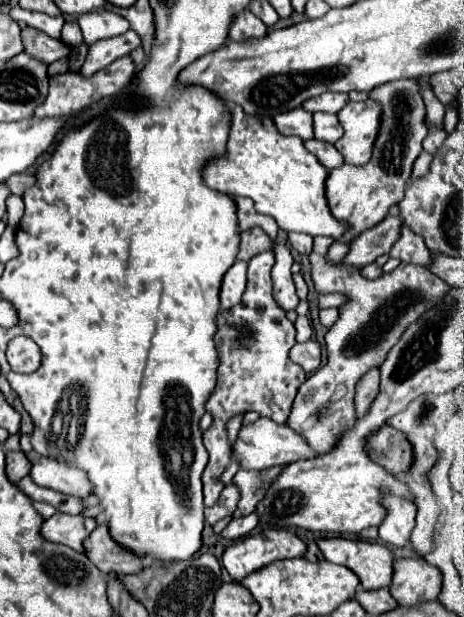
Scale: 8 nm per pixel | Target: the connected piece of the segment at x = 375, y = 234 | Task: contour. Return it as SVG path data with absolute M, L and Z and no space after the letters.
M386 216L378 226L362 232L354 244L350 244L348 254L340 262L342 266L368 266L372 264L378 256L388 254L392 244L398 240L402 220L396 216Z

